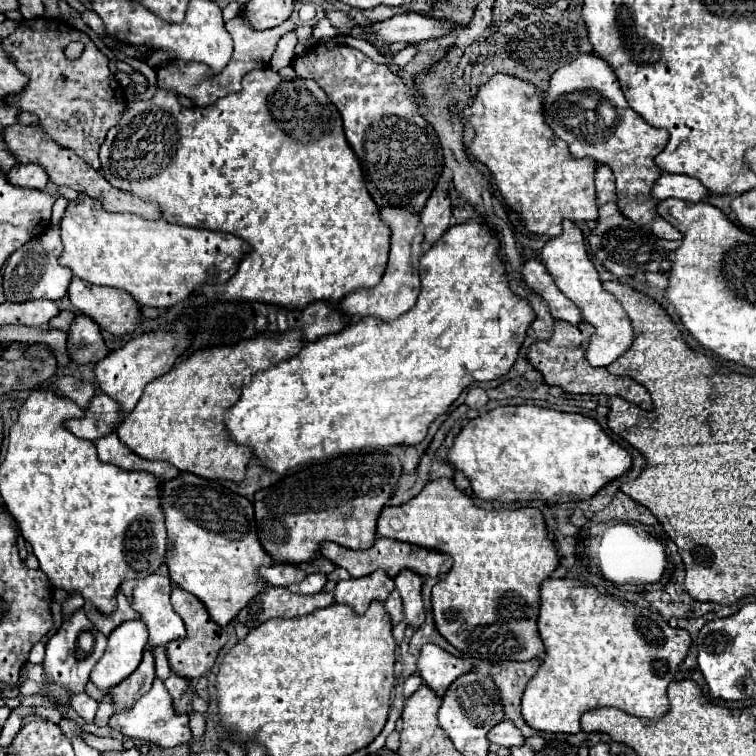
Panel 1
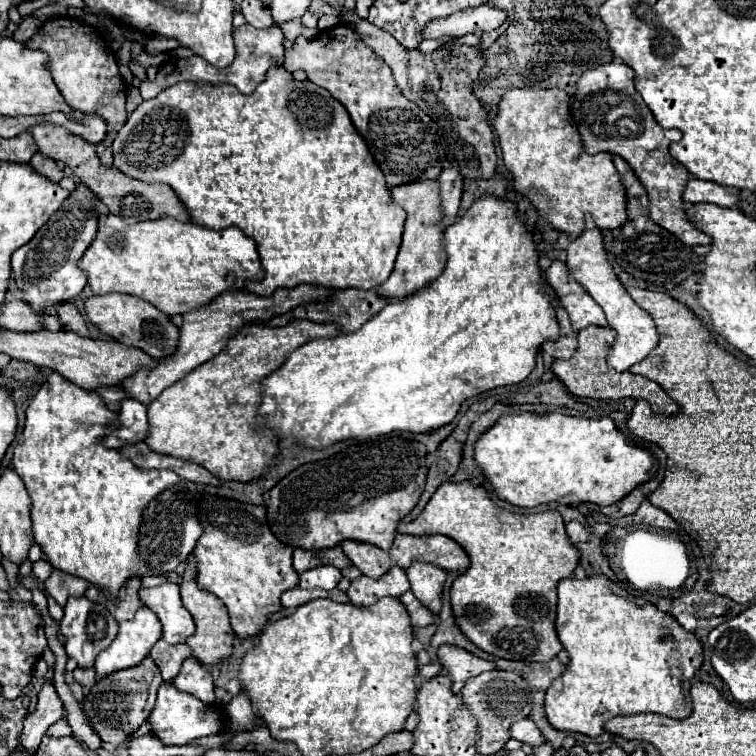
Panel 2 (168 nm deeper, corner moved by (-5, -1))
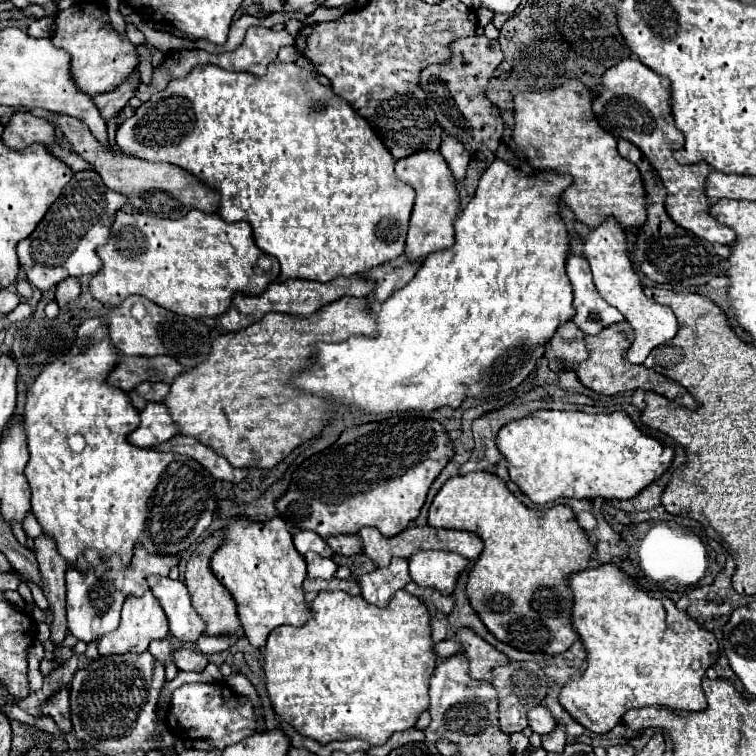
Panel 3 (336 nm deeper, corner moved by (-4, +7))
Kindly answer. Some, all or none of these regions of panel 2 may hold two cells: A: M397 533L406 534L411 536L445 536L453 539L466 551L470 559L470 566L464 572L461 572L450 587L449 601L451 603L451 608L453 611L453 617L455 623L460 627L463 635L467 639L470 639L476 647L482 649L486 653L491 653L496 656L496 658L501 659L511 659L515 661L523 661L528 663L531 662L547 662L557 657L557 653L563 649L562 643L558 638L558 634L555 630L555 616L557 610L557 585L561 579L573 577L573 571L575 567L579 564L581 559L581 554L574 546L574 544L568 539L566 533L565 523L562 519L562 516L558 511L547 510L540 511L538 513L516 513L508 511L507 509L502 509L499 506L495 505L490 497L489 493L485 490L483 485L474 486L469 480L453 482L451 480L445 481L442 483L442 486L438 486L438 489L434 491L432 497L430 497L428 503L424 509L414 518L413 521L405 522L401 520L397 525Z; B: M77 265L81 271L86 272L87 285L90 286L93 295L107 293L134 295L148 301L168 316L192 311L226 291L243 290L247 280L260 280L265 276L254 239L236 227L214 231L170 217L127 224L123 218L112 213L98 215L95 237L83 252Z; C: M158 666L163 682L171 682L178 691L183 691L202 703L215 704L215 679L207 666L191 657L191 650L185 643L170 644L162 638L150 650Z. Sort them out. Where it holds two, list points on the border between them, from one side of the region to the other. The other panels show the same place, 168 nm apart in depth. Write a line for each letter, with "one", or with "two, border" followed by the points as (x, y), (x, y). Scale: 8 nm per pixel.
A: one
B: one
C: two, border (190, 657), (181, 664), (179, 670), (170, 681)

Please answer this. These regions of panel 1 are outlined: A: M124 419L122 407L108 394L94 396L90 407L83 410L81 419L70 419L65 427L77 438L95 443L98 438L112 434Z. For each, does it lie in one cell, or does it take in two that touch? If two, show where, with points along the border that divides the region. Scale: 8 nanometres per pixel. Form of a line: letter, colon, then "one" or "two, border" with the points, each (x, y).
A: one

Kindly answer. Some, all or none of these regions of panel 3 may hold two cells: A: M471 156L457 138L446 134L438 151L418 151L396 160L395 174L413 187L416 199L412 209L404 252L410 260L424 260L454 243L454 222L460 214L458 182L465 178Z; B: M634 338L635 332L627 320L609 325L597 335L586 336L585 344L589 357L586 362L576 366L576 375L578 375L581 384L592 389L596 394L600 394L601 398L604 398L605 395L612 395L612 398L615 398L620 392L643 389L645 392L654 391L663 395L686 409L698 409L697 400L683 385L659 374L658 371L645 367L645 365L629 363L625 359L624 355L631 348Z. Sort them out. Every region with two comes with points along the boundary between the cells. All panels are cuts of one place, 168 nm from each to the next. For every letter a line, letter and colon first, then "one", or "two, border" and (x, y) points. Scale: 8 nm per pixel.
A: two, border (439, 150), (448, 164), (452, 175), (458, 181)
B: one

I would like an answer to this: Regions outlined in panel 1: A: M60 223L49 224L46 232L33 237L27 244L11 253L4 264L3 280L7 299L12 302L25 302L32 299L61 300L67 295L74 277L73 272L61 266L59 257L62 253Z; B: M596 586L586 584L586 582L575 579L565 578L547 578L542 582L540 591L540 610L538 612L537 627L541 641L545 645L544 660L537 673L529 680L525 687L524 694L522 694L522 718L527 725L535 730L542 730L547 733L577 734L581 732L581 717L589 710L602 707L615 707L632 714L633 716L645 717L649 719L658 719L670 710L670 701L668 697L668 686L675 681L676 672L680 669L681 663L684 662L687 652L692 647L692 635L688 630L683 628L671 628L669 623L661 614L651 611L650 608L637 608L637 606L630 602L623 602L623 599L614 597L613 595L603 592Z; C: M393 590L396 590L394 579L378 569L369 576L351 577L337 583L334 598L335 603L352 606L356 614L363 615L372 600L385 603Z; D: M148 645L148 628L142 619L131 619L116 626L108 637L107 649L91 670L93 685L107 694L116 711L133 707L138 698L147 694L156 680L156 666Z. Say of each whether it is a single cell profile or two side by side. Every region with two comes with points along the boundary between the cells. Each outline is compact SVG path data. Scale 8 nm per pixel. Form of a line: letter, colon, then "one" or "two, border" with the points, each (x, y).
A: one
B: one
C: one
D: two, border (147, 648), (136, 667), (107, 693)

